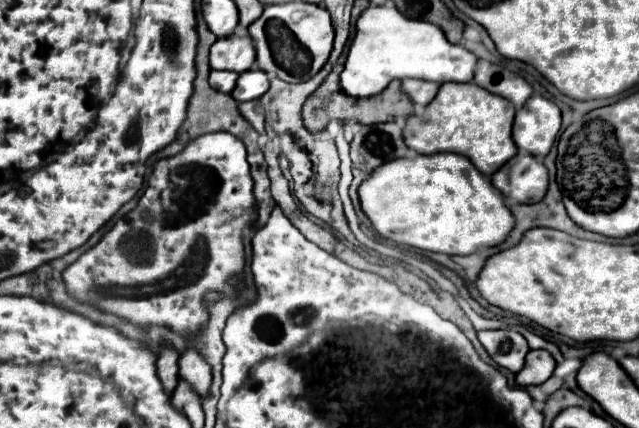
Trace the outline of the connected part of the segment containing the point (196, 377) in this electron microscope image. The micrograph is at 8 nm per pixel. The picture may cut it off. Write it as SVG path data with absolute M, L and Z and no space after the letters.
M188 349L188 351L182 353L182 357L178 361L178 375L194 391L198 391L202 395L202 399L208 395L208 391L210 391L210 379L212 379L210 365L194 349Z

